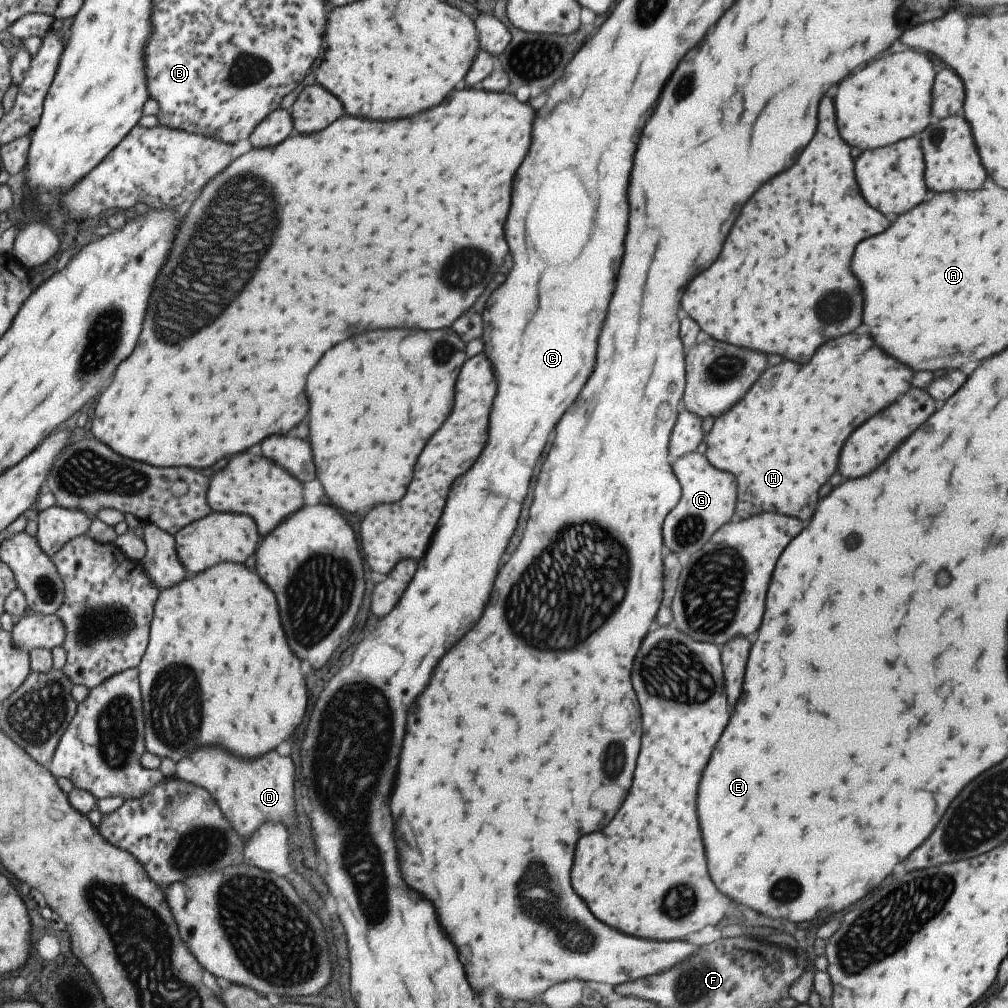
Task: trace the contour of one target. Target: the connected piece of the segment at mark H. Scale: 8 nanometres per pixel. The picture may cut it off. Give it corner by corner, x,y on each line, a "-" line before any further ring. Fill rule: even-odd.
851,332
845,336
839,336
835,340
825,342
821,348
817,348
817,352
811,356
811,360
807,364
795,364
795,362
779,362
775,366
769,366
765,372
761,372
761,376
755,380
755,384
749,388
749,392
733,406
728,412
721,414
715,418
713,427
704,437
706,444
704,457
707,462
723,472
729,472
735,476
737,480
737,502
735,502
735,514
743,520
761,512
781,512
785,516
793,516
801,522
807,522
813,514
815,502
817,502
817,490
821,488
823,482
827,482
827,478
835,472
837,468
837,458
839,458
839,450
843,446
843,440
851,434
853,428
857,428
863,420
867,420
869,416
873,416
875,412
883,410
887,404
891,404
893,400
897,400
909,386
909,378
911,378
911,370
905,368
903,364
899,364
897,360
885,356
871,340
865,332

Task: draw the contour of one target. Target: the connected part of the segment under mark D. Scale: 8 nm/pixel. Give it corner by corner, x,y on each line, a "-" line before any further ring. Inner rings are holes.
199,748
191,756
176,763
174,777
183,783
200,787
209,794
221,815
243,843
265,822
277,822
285,828
295,828
293,810
293,764
275,752
267,752
253,762
241,762
219,748

